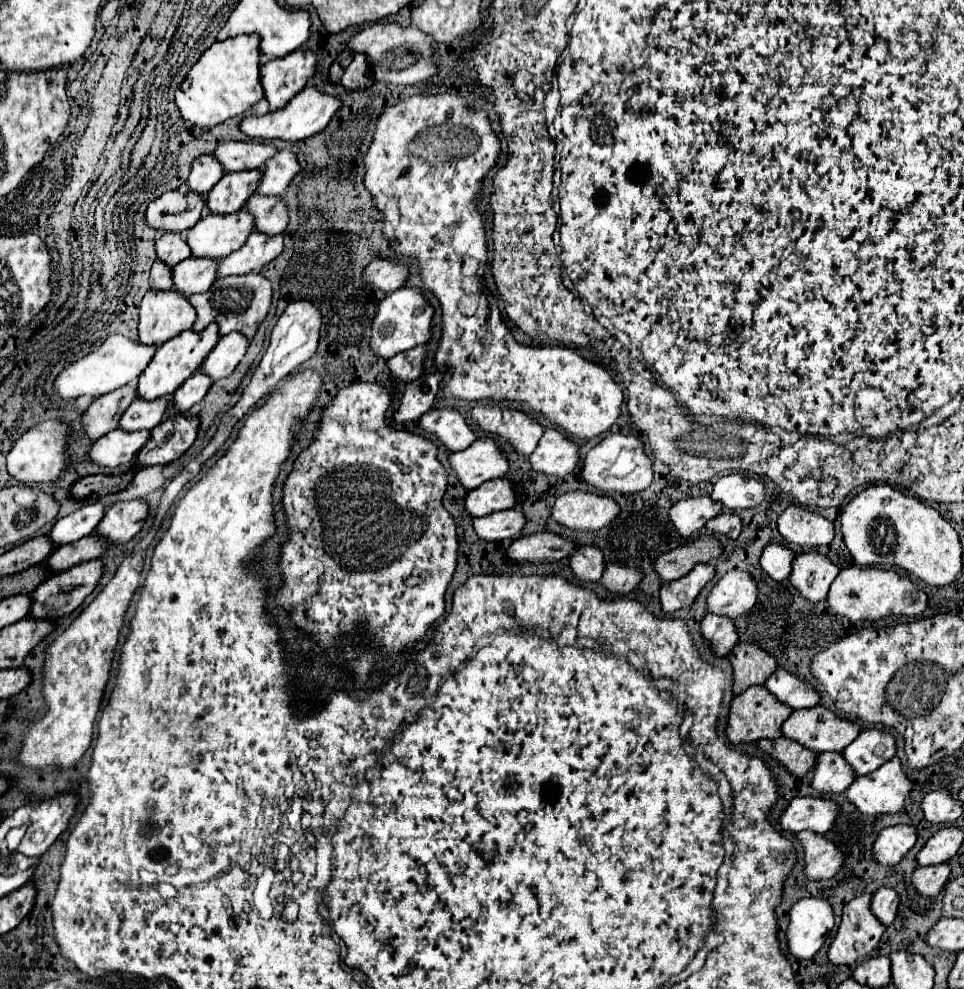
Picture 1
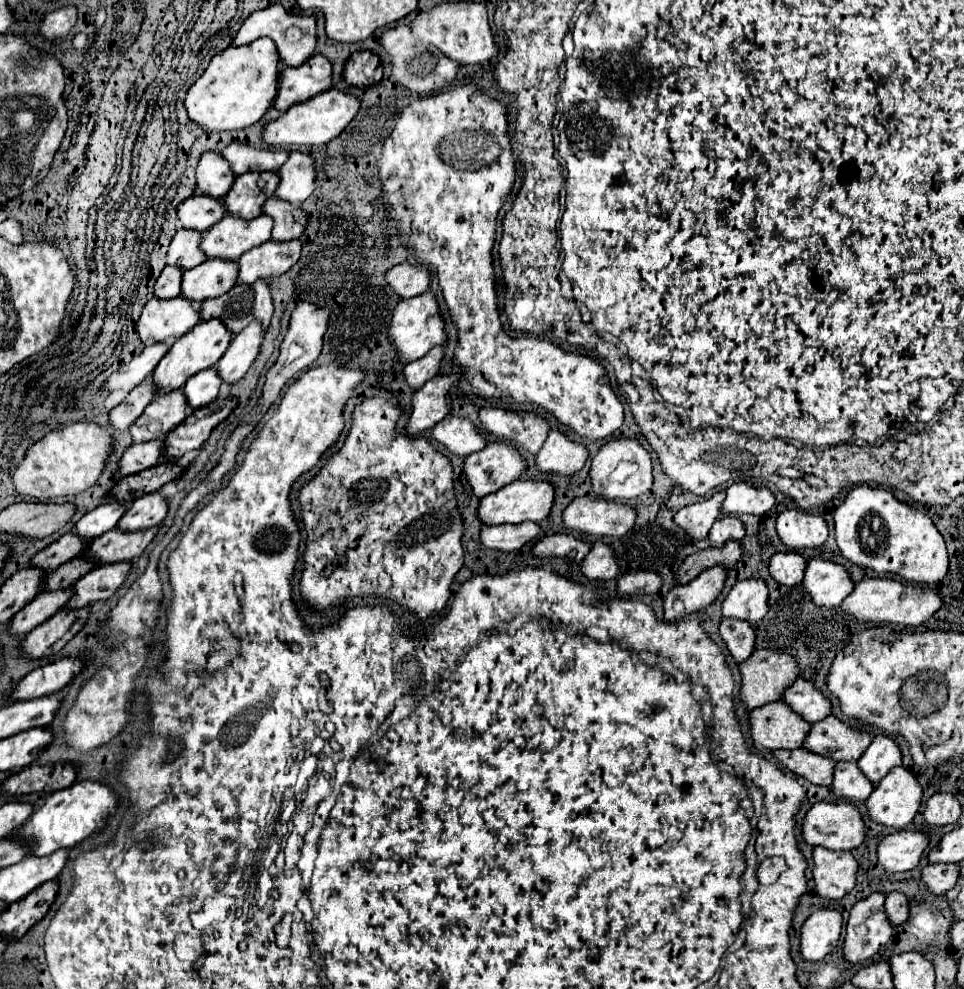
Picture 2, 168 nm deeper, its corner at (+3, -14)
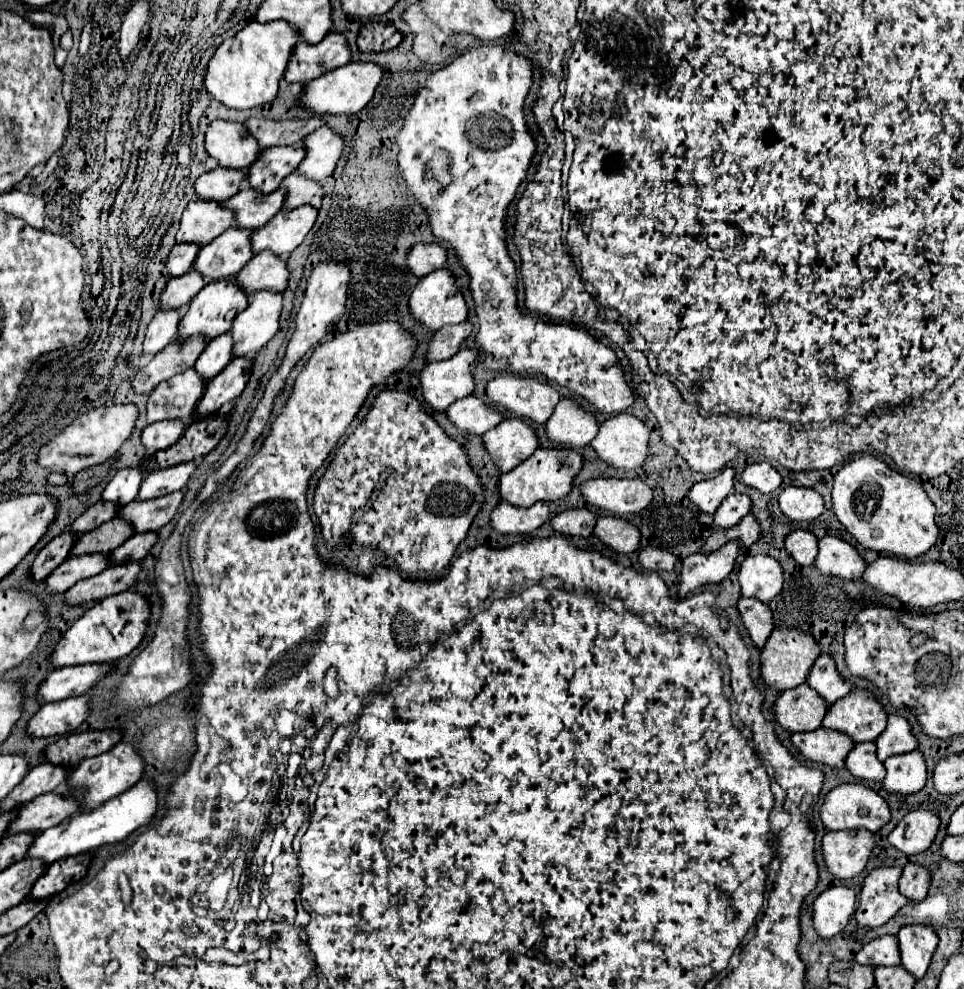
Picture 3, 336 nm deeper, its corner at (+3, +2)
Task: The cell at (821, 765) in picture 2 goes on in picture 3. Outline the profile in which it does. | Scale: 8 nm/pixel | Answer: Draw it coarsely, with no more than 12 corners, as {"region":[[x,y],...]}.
{"region":[[827,728],[795,732],[791,740],[805,758],[843,768],[847,734]]}

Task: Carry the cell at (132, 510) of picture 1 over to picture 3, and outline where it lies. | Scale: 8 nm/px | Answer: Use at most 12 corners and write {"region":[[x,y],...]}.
{"region":[[195,462],[153,470],[145,476],[139,500],[181,490]]}

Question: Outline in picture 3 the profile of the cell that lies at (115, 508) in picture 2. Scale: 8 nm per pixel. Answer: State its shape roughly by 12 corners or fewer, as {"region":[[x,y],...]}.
{"region":[[119,470],[103,490],[103,500],[119,506],[133,502],[145,472]]}

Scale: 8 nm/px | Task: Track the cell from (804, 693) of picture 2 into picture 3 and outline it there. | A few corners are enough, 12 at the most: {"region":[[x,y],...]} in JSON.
{"region":[[821,654],[807,684],[835,704],[853,690],[841,678],[835,660]]}

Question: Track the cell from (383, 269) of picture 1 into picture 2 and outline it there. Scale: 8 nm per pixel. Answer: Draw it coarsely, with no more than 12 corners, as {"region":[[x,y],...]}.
{"region":[[399,264],[385,280],[399,298],[427,290],[429,270],[421,264]]}

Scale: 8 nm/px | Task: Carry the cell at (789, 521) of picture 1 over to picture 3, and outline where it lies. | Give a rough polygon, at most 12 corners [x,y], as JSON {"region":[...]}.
{"region":[[783,488],[779,506],[791,522],[823,512],[813,488]]}

